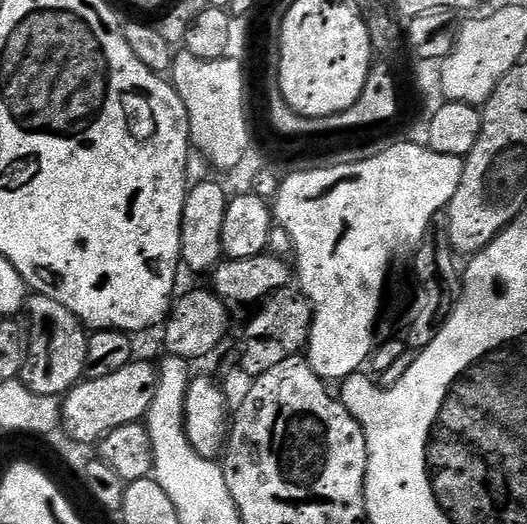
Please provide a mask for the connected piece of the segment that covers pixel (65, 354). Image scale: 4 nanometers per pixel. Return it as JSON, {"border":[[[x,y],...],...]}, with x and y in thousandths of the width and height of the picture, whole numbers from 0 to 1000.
{"border":[[[55,561],[51,601],[53,679],[42,725],[66,752],[120,758],[161,721],[169,634],[125,582],[110,582],[102,567]]]}

